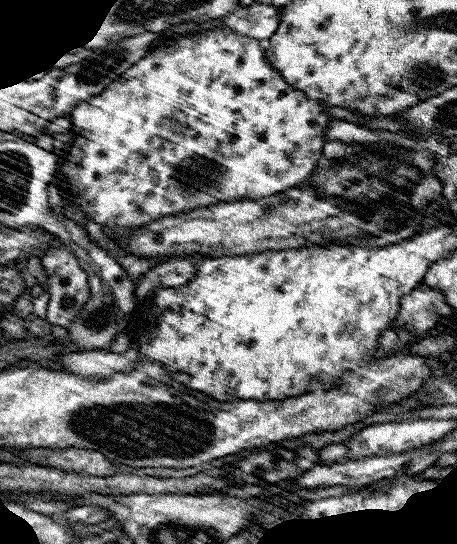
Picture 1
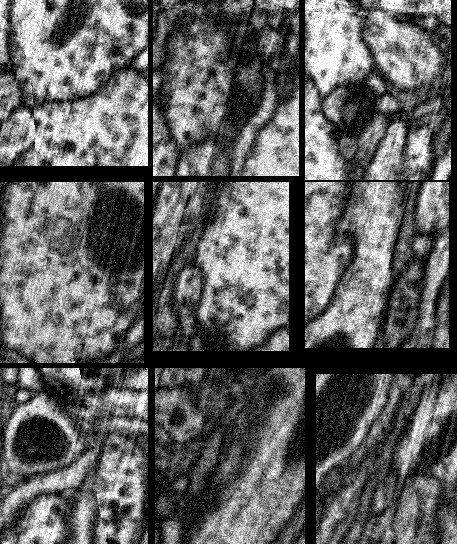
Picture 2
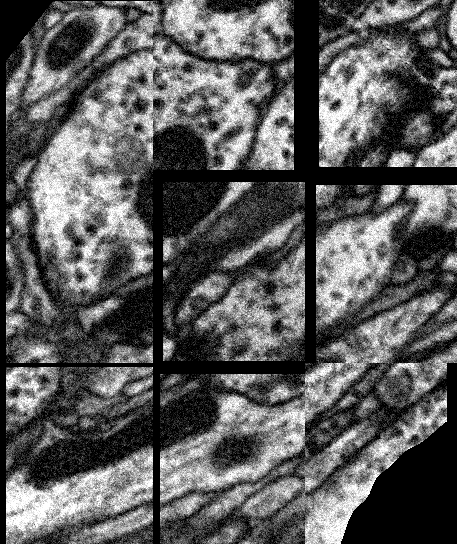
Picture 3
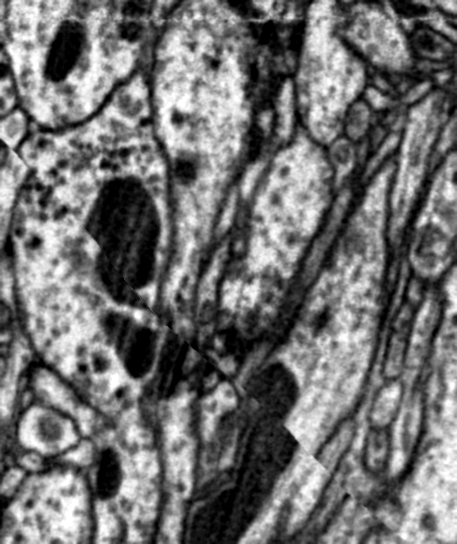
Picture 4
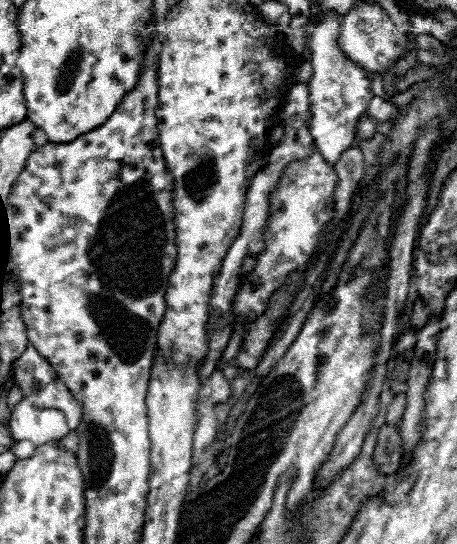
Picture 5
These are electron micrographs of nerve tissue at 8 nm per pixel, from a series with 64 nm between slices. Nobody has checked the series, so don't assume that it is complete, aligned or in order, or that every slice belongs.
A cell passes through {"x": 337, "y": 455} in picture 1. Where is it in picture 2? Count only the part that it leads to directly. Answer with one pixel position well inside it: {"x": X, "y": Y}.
{"x": 422, "y": 246}

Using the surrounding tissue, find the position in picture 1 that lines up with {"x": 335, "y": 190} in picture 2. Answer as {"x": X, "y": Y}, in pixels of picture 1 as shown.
{"x": 331, "y": 350}

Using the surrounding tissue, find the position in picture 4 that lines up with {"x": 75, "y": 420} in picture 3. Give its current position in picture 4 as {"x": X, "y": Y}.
{"x": 199, "y": 488}

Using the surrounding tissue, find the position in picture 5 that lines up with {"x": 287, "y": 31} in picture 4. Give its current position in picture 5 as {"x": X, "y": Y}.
{"x": 295, "y": 40}

